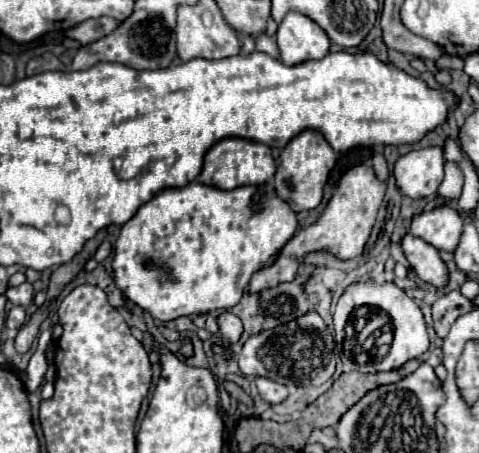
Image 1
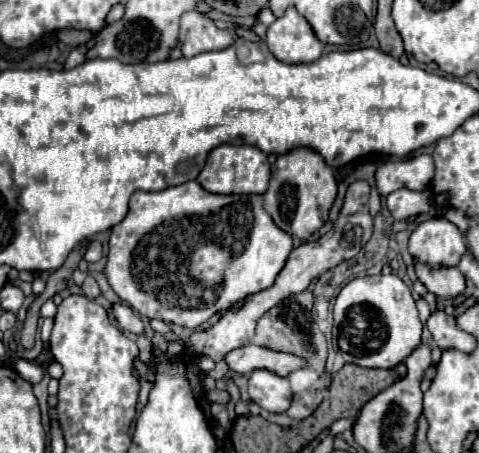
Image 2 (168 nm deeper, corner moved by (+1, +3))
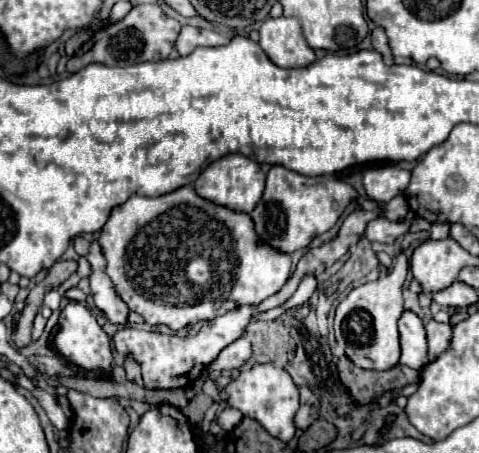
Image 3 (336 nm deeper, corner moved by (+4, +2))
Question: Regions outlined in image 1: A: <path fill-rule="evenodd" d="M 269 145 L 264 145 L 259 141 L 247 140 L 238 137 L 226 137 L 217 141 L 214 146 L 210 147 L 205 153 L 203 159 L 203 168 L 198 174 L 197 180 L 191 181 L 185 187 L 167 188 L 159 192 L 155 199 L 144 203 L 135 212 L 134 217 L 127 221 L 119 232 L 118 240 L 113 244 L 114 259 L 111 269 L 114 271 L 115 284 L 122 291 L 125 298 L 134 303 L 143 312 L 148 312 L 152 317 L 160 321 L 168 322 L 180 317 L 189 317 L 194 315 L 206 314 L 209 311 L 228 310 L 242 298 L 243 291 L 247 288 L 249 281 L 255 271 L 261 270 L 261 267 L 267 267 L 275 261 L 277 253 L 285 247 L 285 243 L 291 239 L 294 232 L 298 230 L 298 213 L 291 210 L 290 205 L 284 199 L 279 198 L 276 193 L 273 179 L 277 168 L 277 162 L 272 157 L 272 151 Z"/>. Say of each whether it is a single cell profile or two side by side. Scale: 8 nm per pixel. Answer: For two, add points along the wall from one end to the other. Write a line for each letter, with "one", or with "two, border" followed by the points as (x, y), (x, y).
A: two, border (272, 179), (259, 184), (244, 184), (231, 189), (222, 189), (196, 181)

